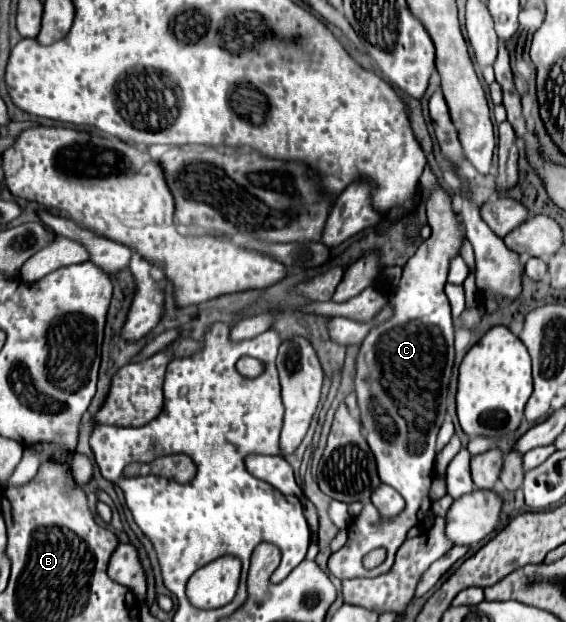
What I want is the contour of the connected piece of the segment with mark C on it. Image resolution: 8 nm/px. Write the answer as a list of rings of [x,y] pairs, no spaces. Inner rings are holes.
[[[434,193],[434,201],[430,201],[430,227],[432,235],[426,239],[414,257],[408,259],[402,271],[402,279],[398,287],[390,293],[390,301],[394,301],[394,321],[388,321],[382,325],[382,329],[374,329],[370,337],[360,347],[358,359],[356,359],[356,395],[358,395],[358,407],[362,415],[362,427],[366,431],[368,445],[376,457],[378,475],[382,483],[398,489],[398,493],[406,501],[406,509],[394,518],[394,521],[373,521],[374,516],[380,516],[372,503],[364,503],[360,514],[352,520],[348,527],[348,539],[342,551],[336,551],[328,559],[328,567],[332,567],[332,575],[342,577],[374,577],[386,573],[392,563],[398,547],[404,543],[406,533],[422,523],[424,513],[430,509],[430,483],[434,477],[434,457],[436,457],[436,435],[446,415],[446,395],[448,395],[448,381],[452,375],[452,363],[454,363],[454,323],[450,315],[450,303],[444,293],[446,275],[448,275],[448,263],[452,255],[458,255],[458,249],[462,245],[462,223],[452,213],[450,197],[442,197],[442,193]],[[378,409],[388,415],[390,419],[378,419]],[[384,547],[386,549],[386,561],[376,569],[366,569],[362,565],[362,559],[372,549]]]

